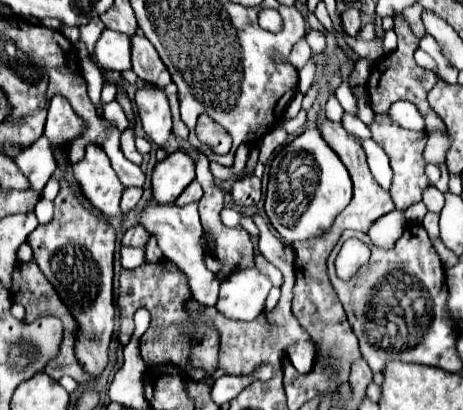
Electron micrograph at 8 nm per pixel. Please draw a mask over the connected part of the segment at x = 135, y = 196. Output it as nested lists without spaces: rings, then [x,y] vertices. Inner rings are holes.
[[[137,187],[125,189],[123,199],[121,199],[121,211],[123,211],[123,213],[129,213],[129,211],[137,205],[139,199],[141,199],[141,189],[137,189]]]

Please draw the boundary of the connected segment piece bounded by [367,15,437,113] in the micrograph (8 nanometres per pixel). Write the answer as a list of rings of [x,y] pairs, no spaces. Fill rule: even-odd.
[[[401,15],[395,17],[395,27],[393,27],[393,29],[395,29],[395,33],[397,33],[397,37],[399,37],[399,47],[397,47],[393,53],[385,55],[383,59],[379,59],[379,61],[375,63],[377,67],[373,67],[373,71],[371,71],[373,77],[369,77],[369,83],[367,83],[367,91],[369,91],[369,99],[371,99],[371,109],[373,109],[375,113],[387,113],[387,111],[389,111],[389,105],[395,103],[397,99],[411,101],[411,103],[415,103],[417,107],[425,109],[425,107],[429,105],[429,103],[427,103],[427,93],[429,93],[431,87],[437,83],[437,77],[435,77],[431,71],[427,71],[427,69],[423,69],[423,67],[419,67],[419,65],[415,63],[413,53],[415,53],[415,49],[419,47],[419,39],[411,33],[409,25],[405,23],[405,19],[403,19]]]

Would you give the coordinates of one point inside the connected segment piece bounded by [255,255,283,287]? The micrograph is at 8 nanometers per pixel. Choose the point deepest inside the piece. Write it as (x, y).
(274, 274)

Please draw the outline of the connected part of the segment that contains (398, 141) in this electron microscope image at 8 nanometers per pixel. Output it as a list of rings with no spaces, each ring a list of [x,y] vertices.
[[[377,115],[377,121],[369,129],[373,133],[373,139],[389,155],[390,166],[393,171],[390,195],[395,208],[405,211],[413,203],[419,203],[423,191],[429,187],[429,181],[425,177],[425,163],[423,163],[423,149],[427,143],[427,133],[425,131],[409,131],[409,129],[399,127],[399,125],[393,125],[385,119],[385,115]]]

